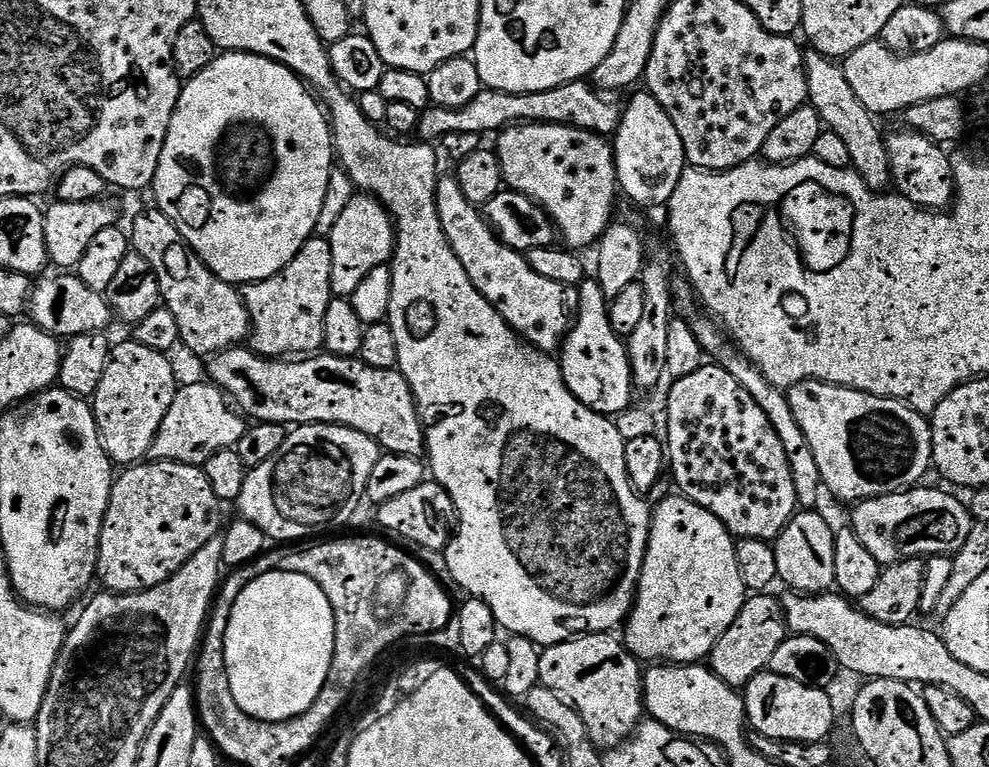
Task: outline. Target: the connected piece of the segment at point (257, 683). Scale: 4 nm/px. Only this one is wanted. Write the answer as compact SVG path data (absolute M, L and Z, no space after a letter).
M283 570L254 578L244 587L242 594L238 594L238 602L234 602L226 630L224 657L234 702L238 702L246 714L266 722L282 722L306 714L328 681L335 641L334 610L318 582L301 572Z

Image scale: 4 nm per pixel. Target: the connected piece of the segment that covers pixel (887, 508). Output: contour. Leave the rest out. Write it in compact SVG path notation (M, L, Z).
M917 486L908 492L890 494L882 498L870 498L859 501L852 512L850 527L854 534L858 534L858 542L874 554L880 565L897 564L903 560L919 560L929 556L952 556L966 546L966 538L970 538L972 529L972 514L967 503L964 504L956 496L943 492L940 488L924 488Z

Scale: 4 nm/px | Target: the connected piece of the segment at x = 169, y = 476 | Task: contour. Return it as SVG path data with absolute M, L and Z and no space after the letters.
M153 460L121 472L112 485L96 570L107 591L123 594L150 590L169 580L202 546L221 535L226 519L203 467Z

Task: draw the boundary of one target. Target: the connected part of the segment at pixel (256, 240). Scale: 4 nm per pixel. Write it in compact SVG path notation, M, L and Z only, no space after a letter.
M224 52L217 55L216 60L210 62L210 66L206 66L206 70L191 77L181 87L178 106L174 110L170 130L162 146L162 158L158 162L156 179L152 182L151 191L156 192L155 207L176 223L182 238L203 260L204 265L228 284L243 286L278 274L299 254L304 243L312 239L318 226L318 214L322 214L322 202L326 202L326 190L333 167L334 141L330 120L325 109L318 103L317 97L306 87L305 81L284 64L276 64L272 60L267 60L265 56L251 56L249 52Z

